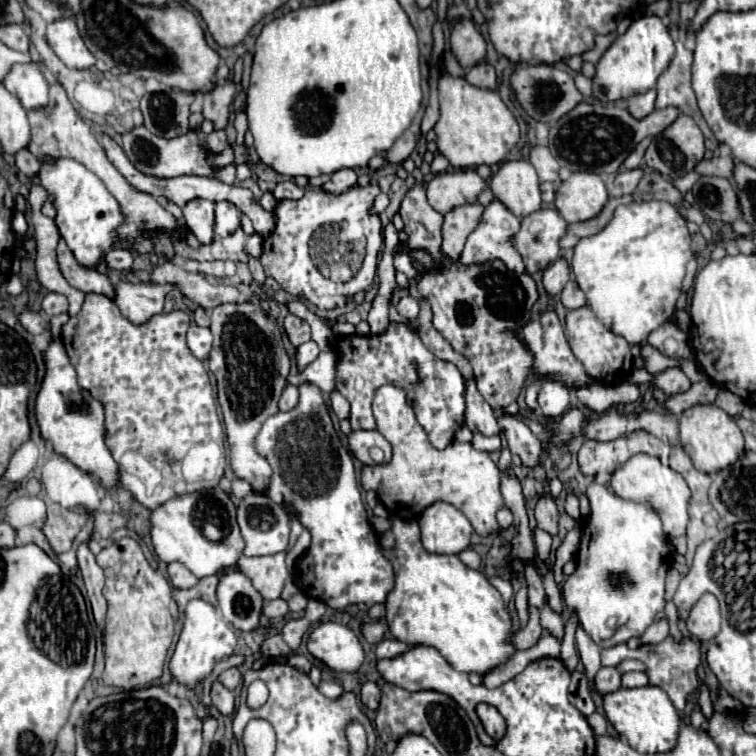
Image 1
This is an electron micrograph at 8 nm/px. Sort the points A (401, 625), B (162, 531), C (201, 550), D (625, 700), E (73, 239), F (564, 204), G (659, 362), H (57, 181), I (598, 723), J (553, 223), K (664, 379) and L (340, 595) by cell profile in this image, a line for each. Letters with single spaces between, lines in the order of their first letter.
A
B C
D
E H
F
G
I
J
K
L

